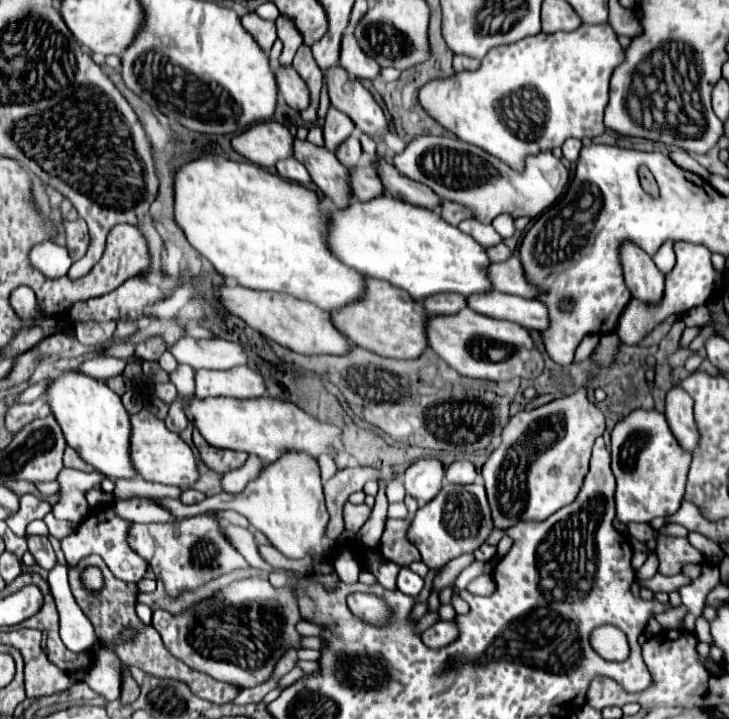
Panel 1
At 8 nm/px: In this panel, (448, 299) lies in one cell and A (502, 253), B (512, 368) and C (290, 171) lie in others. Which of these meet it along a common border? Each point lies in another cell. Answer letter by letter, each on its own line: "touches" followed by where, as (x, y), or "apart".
A: apart
B: touches (447, 315)
C: apart

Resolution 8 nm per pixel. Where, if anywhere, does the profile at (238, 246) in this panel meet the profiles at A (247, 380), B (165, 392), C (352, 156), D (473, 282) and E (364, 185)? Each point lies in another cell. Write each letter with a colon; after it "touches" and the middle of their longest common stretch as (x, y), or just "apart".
A: apart
B: apart
C: apart
D: touches (333, 253)
E: apart

